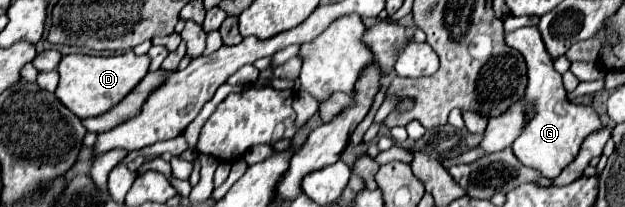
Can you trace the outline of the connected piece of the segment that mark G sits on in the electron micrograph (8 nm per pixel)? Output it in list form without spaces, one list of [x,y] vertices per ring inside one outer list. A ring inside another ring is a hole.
[[[520,27],[512,33],[506,33],[506,43],[510,47],[518,49],[526,59],[528,87],[526,87],[524,101],[534,101],[532,117],[526,121],[526,127],[522,129],[518,139],[512,143],[514,155],[518,155],[518,159],[524,165],[540,171],[542,177],[552,179],[566,167],[566,163],[572,161],[572,157],[578,153],[582,141],[590,133],[594,133],[602,127],[600,117],[596,115],[596,111],[592,107],[576,105],[576,103],[568,101],[566,89],[562,85],[562,75],[554,69],[550,53],[546,53],[544,41],[536,27]]]

